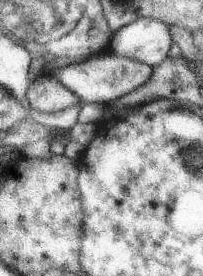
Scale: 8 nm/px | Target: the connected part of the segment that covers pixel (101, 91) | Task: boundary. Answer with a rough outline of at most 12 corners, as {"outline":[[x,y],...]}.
{"outline":[[116,54],[53,62],[84,103],[107,104],[148,83],[153,67]]}

